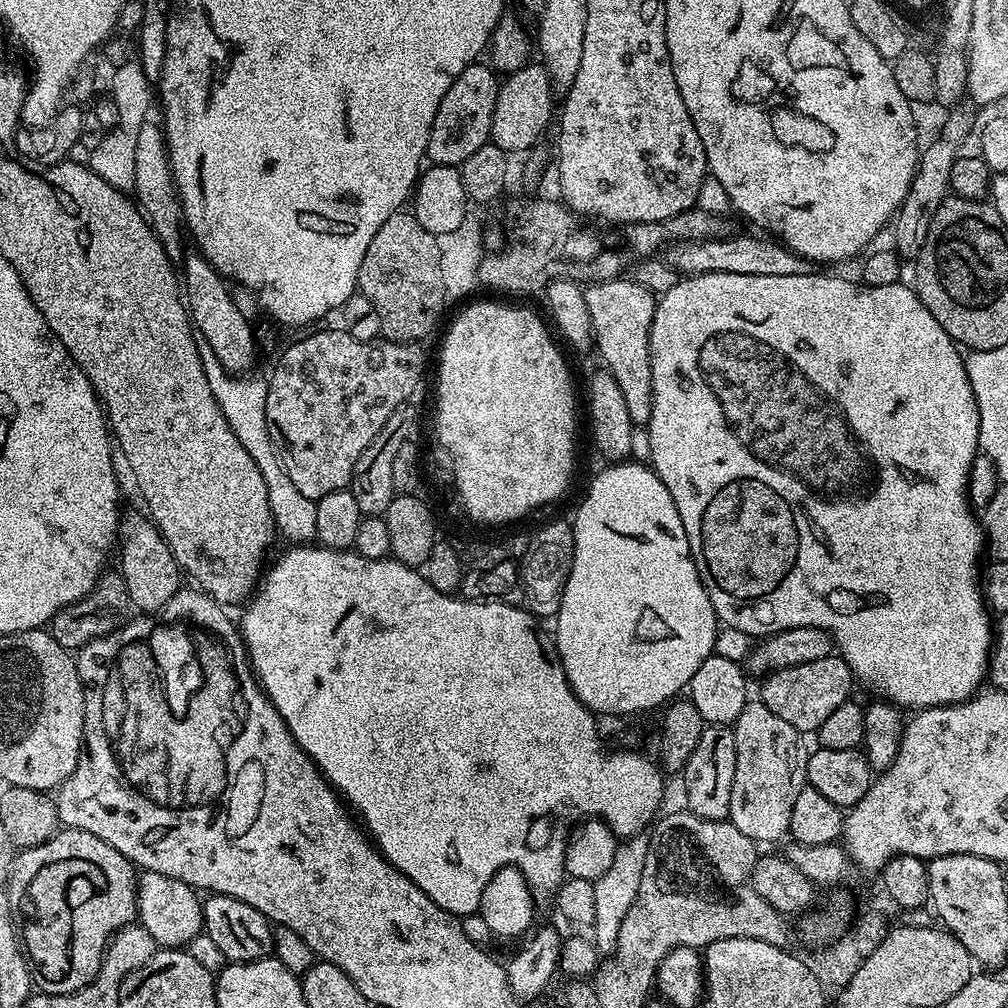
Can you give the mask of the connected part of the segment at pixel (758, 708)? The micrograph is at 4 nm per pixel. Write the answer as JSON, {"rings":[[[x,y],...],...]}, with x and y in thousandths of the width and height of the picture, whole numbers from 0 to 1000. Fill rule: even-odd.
{"rings":[[[752,692],[743,693],[736,708],[732,708],[728,719],[730,755],[722,813],[751,838],[766,837],[783,828],[788,795],[802,776],[800,760],[804,742],[798,739],[798,734],[792,723],[772,712],[772,708],[767,708],[764,700]]]}

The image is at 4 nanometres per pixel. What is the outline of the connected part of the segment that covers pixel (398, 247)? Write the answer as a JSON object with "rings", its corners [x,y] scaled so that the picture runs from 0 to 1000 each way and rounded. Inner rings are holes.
{"rings":[[[398,208],[392,210],[379,222],[378,228],[371,232],[363,253],[356,264],[354,287],[366,296],[375,308],[375,316],[379,318],[377,332],[382,337],[394,339],[417,339],[420,333],[433,321],[437,309],[442,306],[440,286],[437,267],[437,249],[433,243],[433,234],[420,227],[412,211]]]}

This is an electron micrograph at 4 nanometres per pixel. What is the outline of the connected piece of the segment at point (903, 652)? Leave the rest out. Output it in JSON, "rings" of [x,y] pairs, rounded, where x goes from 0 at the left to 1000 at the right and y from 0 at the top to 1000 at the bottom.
{"rings":[[[705,270],[705,271],[704,271],[704,272],[696,272],[696,273],[695,273],[695,274],[684,274],[684,275],[682,275],[682,276],[675,276],[675,277],[672,277],[672,279],[671,279],[671,283],[670,283],[670,284],[669,284],[669,288],[665,288],[665,289],[664,289],[664,290],[663,290],[663,291],[662,291],[662,292],[660,292],[660,294],[657,294],[657,295],[654,295],[654,297],[652,297],[652,300],[651,300],[651,311],[650,311],[650,312],[649,312],[649,319],[648,319],[648,320],[647,320],[647,322],[646,322],[646,323],[645,323],[645,367],[646,367],[646,368],[647,368],[647,410],[646,410],[646,411],[645,411],[645,415],[644,415],[644,416],[643,416],[643,420],[642,420],[642,422],[641,422],[641,424],[642,424],[642,426],[643,426],[643,429],[644,429],[644,435],[645,435],[645,450],[646,450],[646,457],[645,457],[645,463],[646,463],[646,465],[647,465],[647,467],[649,467],[649,468],[651,468],[651,469],[652,469],[652,470],[653,470],[653,474],[654,474],[654,475],[655,475],[655,477],[656,477],[656,478],[657,478],[657,482],[661,482],[661,486],[665,486],[665,494],[669,494],[669,502],[673,502],[673,514],[677,514],[677,522],[681,522],[681,530],[682,530],[682,531],[683,531],[683,537],[684,537],[684,538],[685,538],[685,546],[686,546],[686,547],[687,547],[687,553],[688,553],[688,554],[688,554],[688,558],[689,558],[689,559],[690,559],[690,561],[691,561],[691,562],[692,562],[692,569],[693,569],[693,570],[694,570],[694,572],[695,572],[695,573],[696,573],[696,581],[700,581],[700,589],[704,589],[704,601],[708,601],[708,605],[709,605],[709,606],[710,606],[710,614],[711,614],[711,616],[713,616],[713,618],[714,618],[714,619],[715,619],[715,620],[717,620],[717,622],[718,622],[718,619],[719,619],[719,621],[720,621],[720,622],[722,622],[722,623],[727,623],[727,625],[728,625],[728,626],[730,626],[730,627],[739,627],[739,629],[740,629],[740,630],[742,630],[742,631],[750,631],[750,632],[749,632],[749,633],[761,633],[761,632],[763,632],[763,631],[769,631],[769,630],[770,630],[770,628],[772,628],[772,627],[779,627],[779,626],[780,626],[780,625],[784,625],[784,624],[785,624],[785,623],[811,623],[811,624],[812,624],[812,625],[815,625],[815,626],[816,626],[816,627],[822,627],[822,628],[823,628],[823,630],[825,630],[825,637],[826,637],[826,640],[827,640],[827,643],[828,643],[828,646],[829,646],[829,647],[830,647],[830,648],[831,648],[831,649],[832,649],[832,651],[833,651],[833,652],[834,652],[834,653],[836,653],[836,654],[837,654],[837,656],[839,656],[839,657],[840,657],[840,659],[841,659],[841,660],[842,660],[842,661],[843,661],[843,665],[844,665],[844,666],[845,666],[845,670],[846,670],[846,672],[848,672],[848,674],[849,674],[849,675],[850,675],[850,676],[852,676],[852,678],[853,678],[853,675],[854,675],[854,677],[855,677],[855,678],[857,678],[857,679],[858,679],[858,681],[859,681],[859,682],[861,682],[861,683],[862,683],[862,685],[863,685],[863,686],[865,686],[865,687],[870,687],[870,688],[869,688],[869,688],[868,688],[868,689],[869,689],[869,690],[870,690],[870,691],[872,691],[872,693],[875,693],[875,694],[880,694],[880,695],[881,695],[881,697],[883,697],[883,698],[888,698],[888,699],[889,699],[889,701],[890,701],[890,702],[892,702],[892,703],[894,703],[894,704],[902,704],[902,703],[901,703],[901,702],[905,702],[905,703],[904,703],[904,704],[912,704],[912,703],[915,703],[915,702],[930,702],[930,701],[931,701],[931,699],[933,699],[933,698],[953,698],[953,696],[954,696],[954,695],[955,695],[955,694],[963,694],[963,693],[964,693],[964,691],[965,691],[965,690],[967,690],[967,689],[969,689],[969,688],[971,688],[971,687],[972,687],[972,686],[973,686],[973,683],[974,683],[974,680],[972,680],[972,678],[974,678],[974,677],[975,677],[975,678],[977,678],[977,675],[978,675],[978,672],[979,672],[979,670],[980,670],[980,656],[981,656],[981,654],[982,654],[982,648],[983,648],[983,645],[984,645],[984,641],[985,641],[985,638],[986,638],[986,619],[985,619],[985,616],[983,616],[983,617],[982,617],[982,616],[980,616],[980,611],[981,611],[981,612],[982,612],[982,604],[981,604],[981,602],[980,602],[980,600],[979,600],[979,598],[978,598],[978,596],[977,596],[977,594],[976,594],[976,588],[975,588],[975,586],[974,586],[974,559],[973,559],[973,560],[972,560],[972,547],[973,547],[973,548],[974,548],[974,549],[975,549],[975,548],[976,548],[976,547],[977,547],[977,544],[978,544],[978,537],[977,537],[977,535],[976,535],[976,525],[975,525],[975,523],[974,523],[974,520],[973,520],[973,517],[972,517],[972,516],[971,516],[971,515],[970,515],[970,512],[969,512],[969,509],[968,509],[968,508],[967,508],[967,507],[966,507],[966,505],[965,505],[965,503],[964,503],[964,501],[963,501],[963,500],[961,500],[961,499],[960,499],[960,467],[961,467],[961,466],[962,466],[962,462],[963,462],[963,461],[964,461],[964,455],[965,455],[965,454],[967,454],[967,452],[968,452],[968,451],[969,451],[969,450],[970,450],[970,445],[971,445],[971,443],[972,443],[972,436],[971,436],[971,435],[970,435],[970,405],[969,405],[969,403],[968,403],[968,396],[967,396],[967,395],[966,395],[966,387],[965,387],[965,386],[964,386],[964,384],[963,384],[963,383],[962,383],[962,375],[961,375],[961,374],[960,374],[960,372],[959,372],[959,371],[958,371],[958,363],[957,363],[957,362],[956,362],[956,359],[957,359],[957,354],[956,354],[956,353],[955,353],[955,352],[954,352],[954,349],[953,349],[953,353],[952,353],[952,349],[951,349],[951,348],[952,348],[952,349],[953,349],[953,346],[952,346],[952,345],[951,345],[951,344],[950,344],[950,342],[949,342],[949,340],[948,340],[948,338],[947,338],[947,337],[944,337],[944,336],[942,336],[942,335],[941,335],[941,334],[940,334],[940,332],[939,332],[939,331],[938,331],[938,327],[935,327],[935,323],[931,323],[931,315],[927,315],[927,312],[923,312],[923,308],[919,308],[919,304],[915,304],[915,300],[914,300],[914,299],[913,299],[913,298],[912,298],[912,296],[911,296],[911,295],[910,295],[910,294],[909,294],[909,287],[908,287],[908,285],[905,285],[905,284],[902,284],[902,283],[901,283],[901,286],[900,286],[900,284],[899,284],[899,283],[897,283],[897,280],[890,280],[890,281],[888,281],[888,282],[885,282],[885,283],[879,283],[879,284],[867,284],[867,285],[866,285],[866,286],[862,286],[862,285],[861,285],[861,284],[860,284],[860,283],[858,283],[858,282],[857,282],[857,281],[854,281],[854,280],[850,280],[850,279],[849,279],[849,278],[848,278],[848,280],[847,280],[847,279],[845,279],[845,278],[836,278],[836,276],[835,276],[835,275],[833,275],[833,274],[813,274],[813,272],[807,272],[807,273],[804,273],[804,274],[785,274],[785,275],[784,275],[784,276],[752,276],[752,275],[751,275],[751,274],[745,274],[745,273],[744,273],[744,272],[712,272],[712,271],[711,271],[711,270]]]}

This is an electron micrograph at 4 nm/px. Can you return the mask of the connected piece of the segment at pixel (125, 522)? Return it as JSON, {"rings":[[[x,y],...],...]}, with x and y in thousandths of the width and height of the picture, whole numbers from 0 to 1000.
{"rings":[[[124,507],[117,529],[117,566],[125,577],[127,594],[132,604],[140,603],[143,609],[159,609],[181,582],[181,568],[163,531],[146,511]]]}

